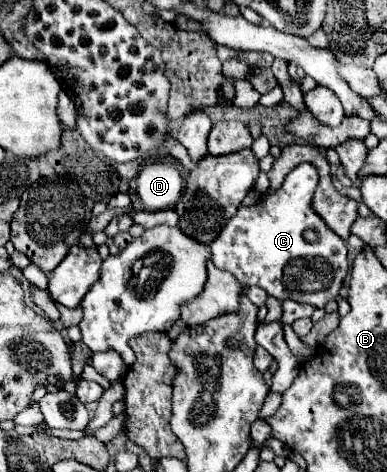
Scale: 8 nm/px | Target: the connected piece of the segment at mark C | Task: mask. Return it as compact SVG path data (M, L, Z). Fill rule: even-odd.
M301 162L285 176L277 190L265 192L251 206L239 206L231 222L209 244L213 264L235 274L243 286L261 286L277 300L295 300L315 308L335 300L349 272L347 246L313 208L317 182L317 168Z

